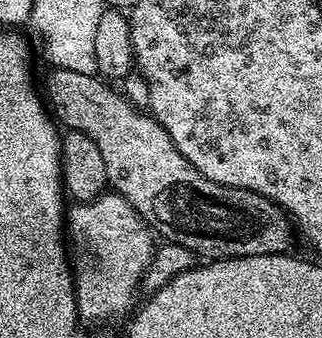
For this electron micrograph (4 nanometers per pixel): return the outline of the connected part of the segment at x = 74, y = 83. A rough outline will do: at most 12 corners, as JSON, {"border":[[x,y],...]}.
{"border":[[53,67],[61,125],[94,138],[111,191],[197,257],[287,253],[262,194],[202,175],[99,75]]}

